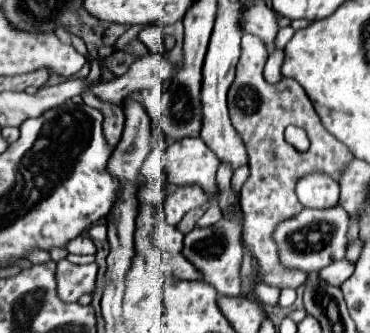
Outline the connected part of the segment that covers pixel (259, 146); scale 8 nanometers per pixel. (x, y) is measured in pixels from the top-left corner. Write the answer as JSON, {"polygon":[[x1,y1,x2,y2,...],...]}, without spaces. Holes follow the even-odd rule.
{"polygon":[[246,32,242,36,242,56,236,66,236,78,228,90,230,120,232,120,234,130,238,130,238,134,242,134,242,142,246,142,246,150,250,156,250,164,248,164,250,178,244,182,244,186,240,190,242,192,242,210,244,210,244,242,250,246,250,252,258,258,258,264,262,268,262,282,270,284,270,286,278,286,278,288,294,288,296,290,298,286,302,286,306,282,306,272,284,270,278,264,278,252,276,252,276,244,272,240,272,232,282,220,298,214,298,212,292,212,292,194,294,194,294,186,300,178,304,178,306,174,312,174,312,172,324,172,324,174,332,176,334,180,338,180,338,174,342,174,342,166,346,162,352,162,354,154,350,154,350,150,342,142,338,142,330,132,326,132,318,114,314,112,310,98,306,96,306,92,302,90,302,86,298,82,294,82,290,78,282,78,278,84,272,86,264,80,262,68,264,68,266,58,268,58,266,46,262,46,262,42,258,42,258,38,254,38,254,34],[290,124,308,132,308,138,312,140,308,152,298,152,292,144,286,142,284,130]]}

